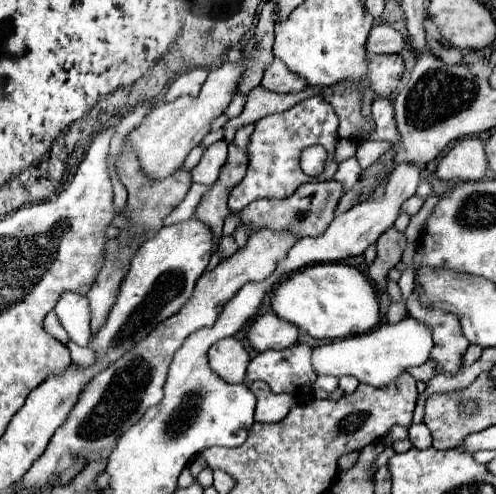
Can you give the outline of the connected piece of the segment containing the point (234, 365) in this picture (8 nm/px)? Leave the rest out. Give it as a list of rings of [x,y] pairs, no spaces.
[[[234,337],[220,339],[208,351],[210,369],[220,379],[226,379],[226,383],[242,383],[248,361],[250,361],[250,357],[248,357],[246,347],[242,345],[242,341],[234,339]]]

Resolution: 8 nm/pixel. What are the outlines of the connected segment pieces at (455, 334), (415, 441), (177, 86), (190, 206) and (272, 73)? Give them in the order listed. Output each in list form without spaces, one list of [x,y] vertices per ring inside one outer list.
[[[412,293],[408,299],[408,311],[414,319],[428,323],[428,327],[432,329],[434,349],[430,353],[430,359],[438,363],[438,369],[442,373],[456,373],[460,369],[460,359],[466,347],[470,345],[460,331],[458,319],[454,315],[422,307],[416,293]]]
[[[424,423],[420,425],[412,425],[410,429],[410,441],[412,441],[412,447],[416,449],[428,449],[432,445],[432,437],[430,437],[430,431]]]
[[[198,67],[198,69],[190,69],[190,71],[182,73],[168,87],[166,101],[174,101],[174,99],[178,99],[182,95],[198,95],[202,83],[206,81],[206,75],[208,75],[206,67]]]
[[[192,183],[192,187],[190,187],[188,195],[184,197],[184,201],[166,217],[164,223],[166,223],[166,225],[172,225],[172,223],[178,223],[178,221],[190,219],[190,217],[194,215],[194,209],[196,209],[196,205],[198,205],[198,201],[200,201],[200,197],[204,195],[206,189],[208,189],[206,185],[196,185],[196,183]]]
[[[274,59],[272,65],[268,65],[264,79],[262,79],[262,87],[268,91],[276,91],[276,93],[296,93],[304,89],[306,85],[308,83],[302,77],[290,73],[278,59]]]

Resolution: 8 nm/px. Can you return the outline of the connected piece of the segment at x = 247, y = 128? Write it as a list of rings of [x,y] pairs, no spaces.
[[[250,123],[250,125],[244,125],[244,127],[240,127],[240,129],[236,131],[234,143],[238,143],[238,147],[246,151],[246,145],[248,145],[248,137],[252,135],[252,131],[254,131],[254,125],[252,125],[252,123]]]

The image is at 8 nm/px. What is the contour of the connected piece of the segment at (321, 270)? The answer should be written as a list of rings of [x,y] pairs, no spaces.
[[[320,263],[294,271],[288,279],[274,287],[270,307],[288,323],[306,331],[316,339],[342,339],[356,333],[366,333],[380,319],[378,297],[368,279],[350,265]]]

